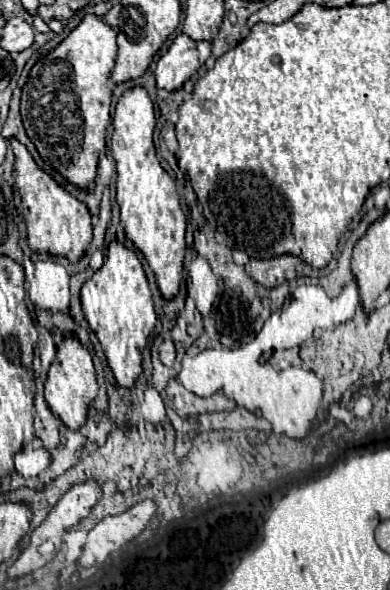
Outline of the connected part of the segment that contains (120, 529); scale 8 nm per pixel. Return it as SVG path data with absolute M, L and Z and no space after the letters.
M146 499L120 515L104 517L94 529L88 531L78 565L92 567L94 563L102 563L110 553L118 551L124 543L132 541L138 533L142 533L144 527L150 523L154 511L154 501Z

